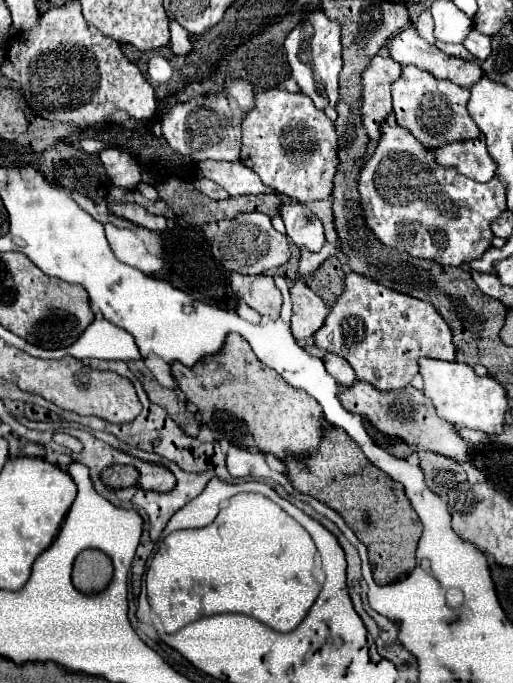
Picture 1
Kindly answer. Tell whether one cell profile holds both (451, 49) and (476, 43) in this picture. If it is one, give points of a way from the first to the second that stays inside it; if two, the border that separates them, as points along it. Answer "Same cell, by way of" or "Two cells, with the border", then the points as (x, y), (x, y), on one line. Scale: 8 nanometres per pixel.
Two cells, with the border (463, 44), (468, 49), (468, 52), (471, 52), (478, 59), (478, 62)

